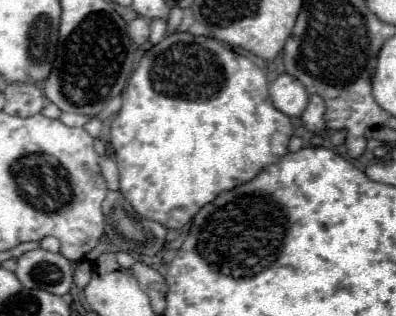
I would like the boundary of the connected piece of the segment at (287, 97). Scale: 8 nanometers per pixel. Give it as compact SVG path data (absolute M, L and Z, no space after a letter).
M288 73L280 75L276 81L270 83L270 99L274 107L288 117L300 117L308 105L306 87Z

